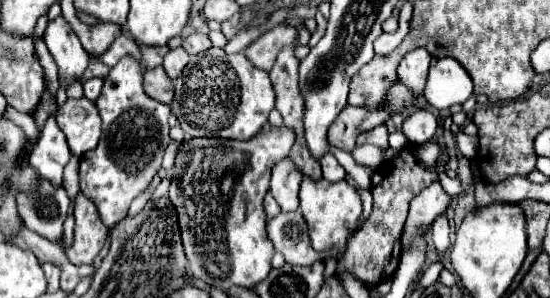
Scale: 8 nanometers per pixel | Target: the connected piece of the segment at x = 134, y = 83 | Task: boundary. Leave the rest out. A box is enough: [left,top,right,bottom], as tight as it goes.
[80,56,170,228]

